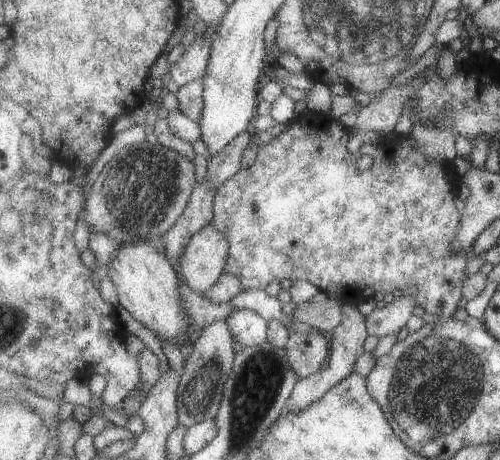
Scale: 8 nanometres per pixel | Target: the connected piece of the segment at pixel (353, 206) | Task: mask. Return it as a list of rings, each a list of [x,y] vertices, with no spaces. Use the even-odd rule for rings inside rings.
[[[309,110],[307,114],[311,114],[311,120],[300,122],[297,119],[292,122],[285,132],[260,148],[254,165],[247,169],[241,169],[241,172],[238,172],[219,189],[216,196],[216,217],[213,223],[229,237],[232,244],[226,273],[233,273],[241,278],[244,290],[267,290],[273,281],[280,281],[283,278],[293,281],[305,279],[313,281],[313,284],[316,284],[329,296],[340,297],[344,303],[354,304],[359,304],[370,298],[379,299],[382,295],[395,292],[399,288],[405,293],[414,295],[418,299],[419,306],[423,307],[427,313],[433,313],[439,319],[455,316],[464,297],[464,286],[469,280],[467,264],[469,264],[469,252],[471,251],[467,249],[458,251],[454,247],[459,229],[463,224],[462,212],[459,211],[457,204],[463,177],[455,172],[452,164],[429,158],[423,150],[415,146],[415,138],[405,138],[405,142],[401,138],[393,140],[393,144],[395,144],[393,152],[387,152],[385,144],[370,142],[365,143],[358,153],[351,154],[349,152],[349,140],[353,135],[351,129],[343,126],[331,112]],[[367,155],[372,156],[374,165],[366,171],[361,171],[359,170],[359,160]]]

